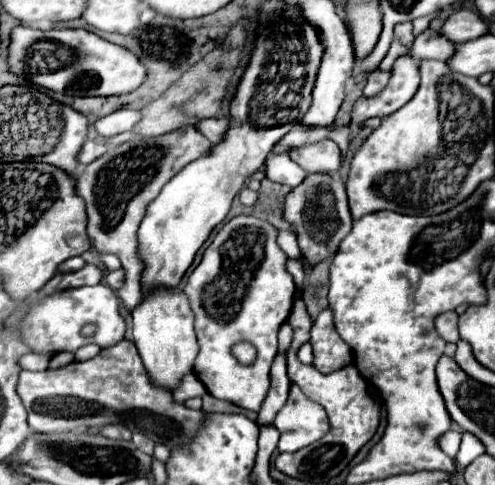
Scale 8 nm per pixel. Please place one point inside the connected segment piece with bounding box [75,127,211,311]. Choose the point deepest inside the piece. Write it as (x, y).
(117, 187)

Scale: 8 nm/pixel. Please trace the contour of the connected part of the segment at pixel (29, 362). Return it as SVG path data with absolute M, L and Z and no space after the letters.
M27 353L21 357L21 367L29 371L45 371L49 367L51 355L41 355L41 353Z

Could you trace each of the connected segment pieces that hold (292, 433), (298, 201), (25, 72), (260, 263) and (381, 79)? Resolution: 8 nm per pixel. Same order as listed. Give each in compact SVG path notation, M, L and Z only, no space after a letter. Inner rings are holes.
M291 385L291 391L289 391L289 399L287 399L287 405L277 413L277 419L275 419L275 427L279 429L281 437L279 437L279 445L277 449L279 451L299 451L307 445L313 443L313 439L321 439L327 431L329 431L329 419L325 415L325 409L307 399L303 395L303 391L299 389L299 385Z
M307 175L307 181L287 195L285 219L297 229L297 243L307 267L315 267L319 261L333 255L343 237L351 231L353 219L347 205L345 183L333 175Z
M15 27L11 33L11 45L9 45L9 69L15 75L21 75L29 79L31 83L39 87L47 87L59 93L67 95L123 95L135 91L147 77L145 65L125 47L109 43L101 39L99 35L85 31L85 29L51 29L51 31L39 31L31 27Z
M247 215L233 217L217 231L215 239L205 249L201 263L191 273L185 287L185 295L189 297L191 309L195 313L195 331L201 347L195 361L195 375L213 397L231 401L249 411L259 411L269 391L269 369L277 355L277 331L281 323L287 321L295 295L293 277L285 267L289 257L277 245L277 233L279 231L263 219ZM239 341L247 341L257 349L257 357L253 363L243 365L231 355L233 345Z
M375 69L375 71L369 75L369 81L367 81L365 89L363 89L363 95L365 95L365 97L375 97L377 93L381 93L381 91L387 87L389 77L391 77L391 73L383 73L383 71Z

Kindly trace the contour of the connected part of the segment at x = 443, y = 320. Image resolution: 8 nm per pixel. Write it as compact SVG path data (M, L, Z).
M447 311L443 315L437 317L435 327L437 333L447 341L447 343L457 343L459 341L459 333L457 333L457 313L455 311Z

